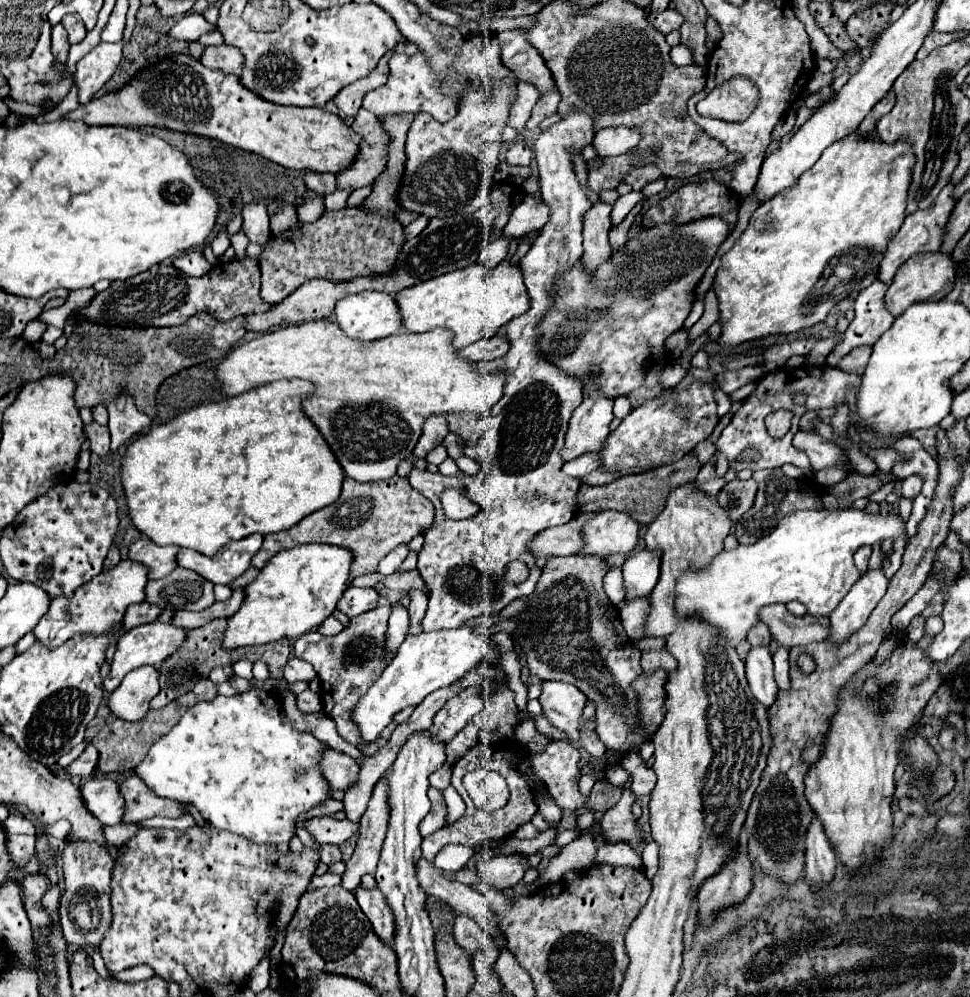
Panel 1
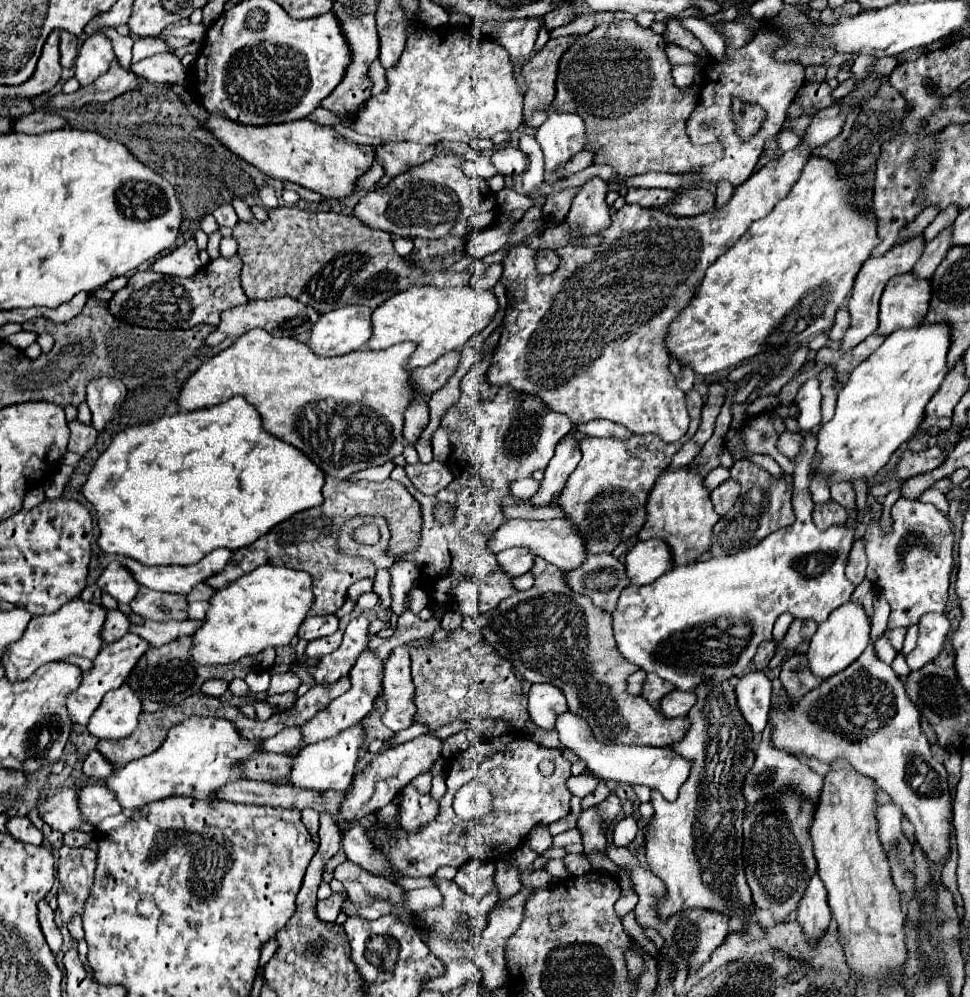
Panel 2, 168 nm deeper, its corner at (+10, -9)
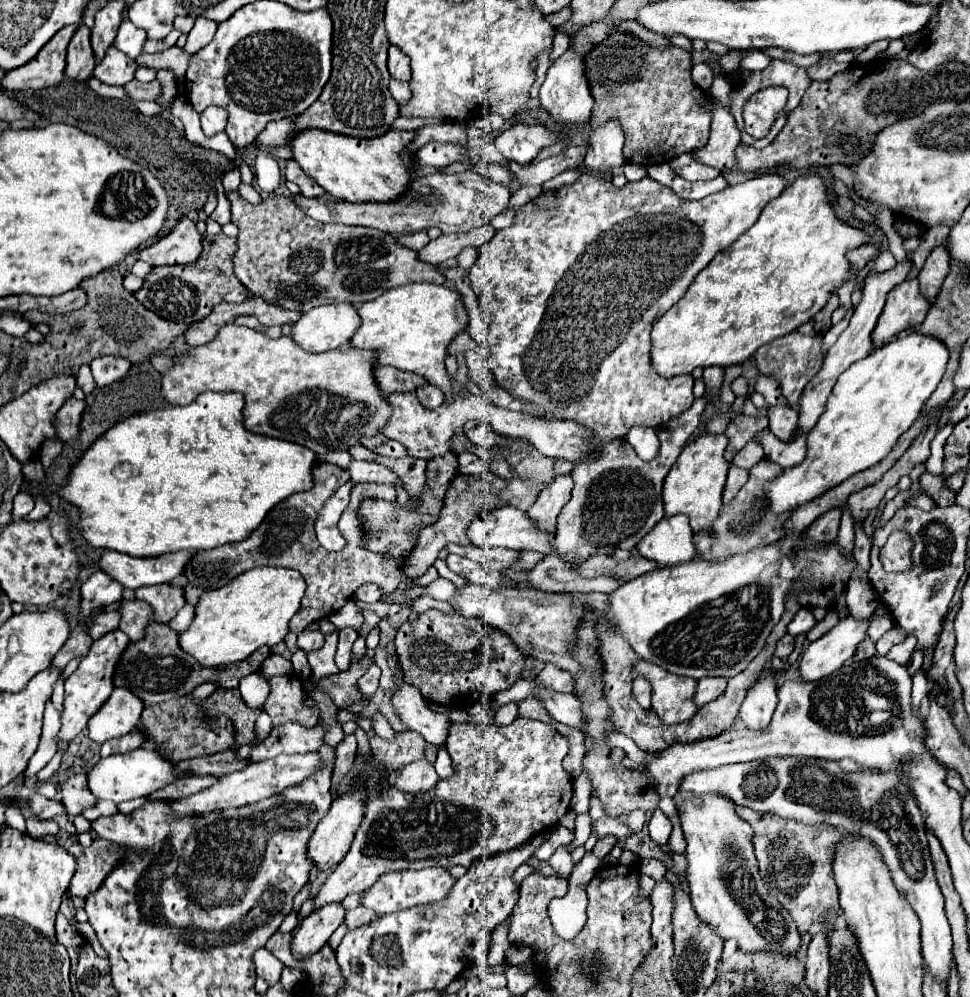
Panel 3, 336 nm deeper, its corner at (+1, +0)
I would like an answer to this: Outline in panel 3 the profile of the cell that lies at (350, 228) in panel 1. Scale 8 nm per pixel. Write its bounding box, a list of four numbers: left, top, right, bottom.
[225,192,445,312]

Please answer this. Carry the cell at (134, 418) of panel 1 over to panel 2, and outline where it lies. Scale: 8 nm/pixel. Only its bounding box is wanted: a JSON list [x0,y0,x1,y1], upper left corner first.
[86,377,126,433]

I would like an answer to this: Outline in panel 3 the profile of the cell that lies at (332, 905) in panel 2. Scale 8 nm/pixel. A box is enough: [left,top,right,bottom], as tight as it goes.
[291,904,345,958]

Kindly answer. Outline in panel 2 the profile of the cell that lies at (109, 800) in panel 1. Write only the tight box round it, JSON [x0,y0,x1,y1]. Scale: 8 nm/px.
[38,787,84,833]

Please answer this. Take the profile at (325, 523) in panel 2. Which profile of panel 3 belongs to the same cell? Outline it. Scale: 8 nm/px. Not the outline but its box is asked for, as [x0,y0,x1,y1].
[183,462,403,634]

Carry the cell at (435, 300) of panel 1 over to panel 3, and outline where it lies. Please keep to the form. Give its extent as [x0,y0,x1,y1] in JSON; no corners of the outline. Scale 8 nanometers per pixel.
[351,282,467,402]

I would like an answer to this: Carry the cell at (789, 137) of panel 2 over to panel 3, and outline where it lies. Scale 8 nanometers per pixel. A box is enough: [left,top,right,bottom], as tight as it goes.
[653,176,871,378]

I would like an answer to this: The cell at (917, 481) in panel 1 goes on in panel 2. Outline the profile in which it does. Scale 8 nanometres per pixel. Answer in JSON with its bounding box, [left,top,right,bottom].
[866,497,954,629]

